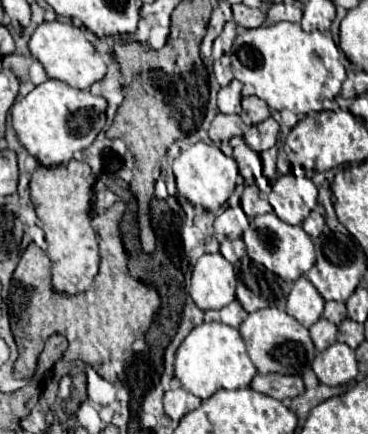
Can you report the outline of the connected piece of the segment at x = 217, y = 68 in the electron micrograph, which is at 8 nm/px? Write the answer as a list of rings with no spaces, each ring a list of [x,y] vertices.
[[[220,58],[220,60],[214,62],[214,74],[216,74],[220,86],[228,86],[230,80],[234,78],[234,76],[232,76],[232,68],[230,68],[230,64],[228,64],[226,58]]]

